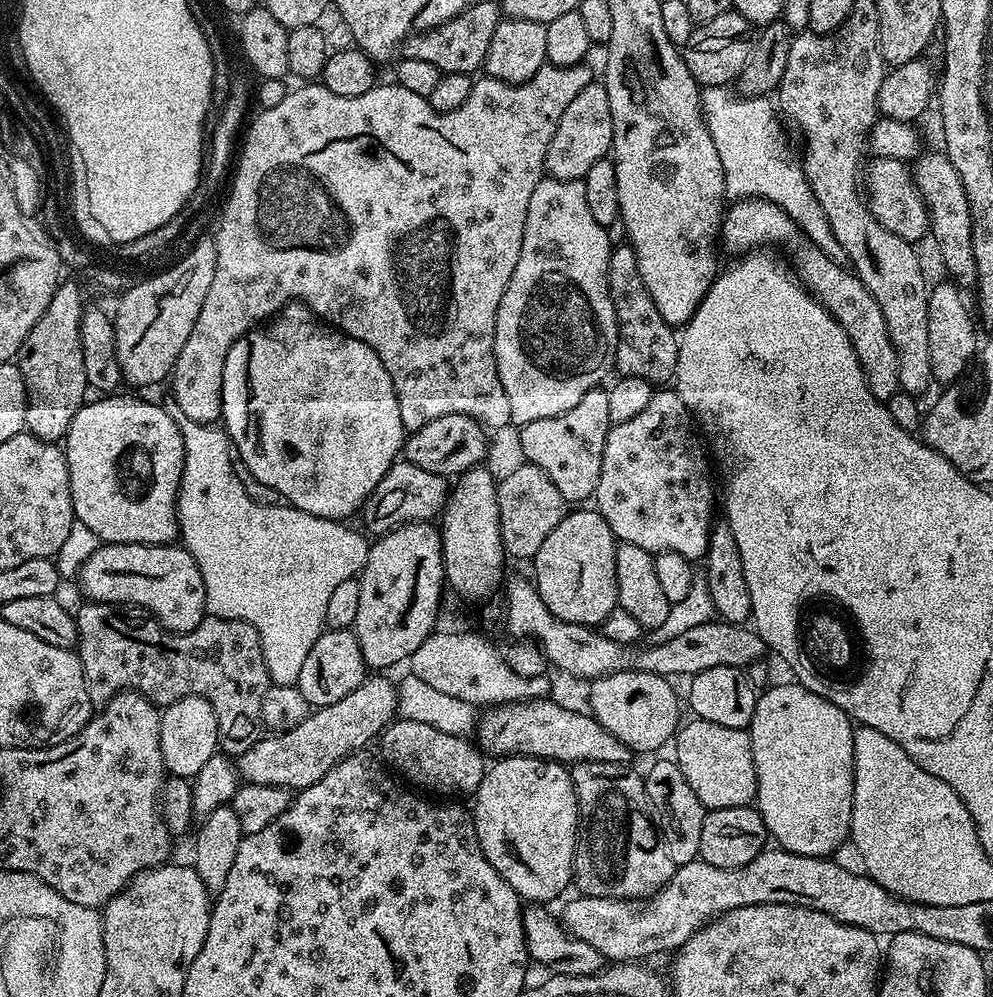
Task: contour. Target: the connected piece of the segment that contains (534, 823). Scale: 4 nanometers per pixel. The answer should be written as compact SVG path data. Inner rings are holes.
M505 756L492 763L487 765L482 782L474 794L474 801L476 800L474 819L476 821L478 842L490 862L490 866L494 866L494 870L498 870L498 874L502 874L502 878L506 878L506 882L510 882L512 889L520 895L521 901L548 902L544 900L552 900L555 896L562 895L563 892L567 890L568 884L570 888L574 880L576 841L578 839L578 829L580 826L580 807L576 805L576 785L572 783L571 771L569 771L565 765L558 764L554 760L541 760L538 756Z

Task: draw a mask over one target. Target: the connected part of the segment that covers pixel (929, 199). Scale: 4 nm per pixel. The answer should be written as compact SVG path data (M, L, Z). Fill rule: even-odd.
M943 151L927 152L916 157L912 177L928 207L930 236L936 239L936 248L944 259L944 268L953 276L949 277L961 289L971 289L976 283L976 268L974 250L971 248L970 202L966 198L966 189L962 186L962 178L958 178L958 170L954 170L954 162L950 162Z

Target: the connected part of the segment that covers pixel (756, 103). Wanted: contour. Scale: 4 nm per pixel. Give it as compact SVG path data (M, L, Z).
M728 86L718 88L705 87L700 93L700 106L704 114L704 121L708 124L710 138L714 138L714 150L718 150L718 158L722 158L722 174L724 175L724 195L729 201L760 197L776 203L790 214L790 218L800 227L801 233L812 243L817 244L829 254L841 251L824 211L820 209L818 198L810 190L810 182L804 176L799 163L791 164L784 157L784 136L780 133L780 120L778 108L771 104L768 96L754 96L739 94L735 96L733 89Z

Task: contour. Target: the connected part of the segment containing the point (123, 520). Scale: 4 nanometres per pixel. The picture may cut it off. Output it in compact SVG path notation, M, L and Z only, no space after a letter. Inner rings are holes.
M96 398L91 402L81 404L78 414L68 427L68 434L62 441L64 460L68 463L68 477L70 478L70 494L72 495L72 509L76 520L90 526L94 534L104 544L170 544L177 539L178 525L176 522L176 493L180 490L180 479L184 469L184 443L177 417L159 408L156 404L147 404L144 400L112 400L116 398Z

